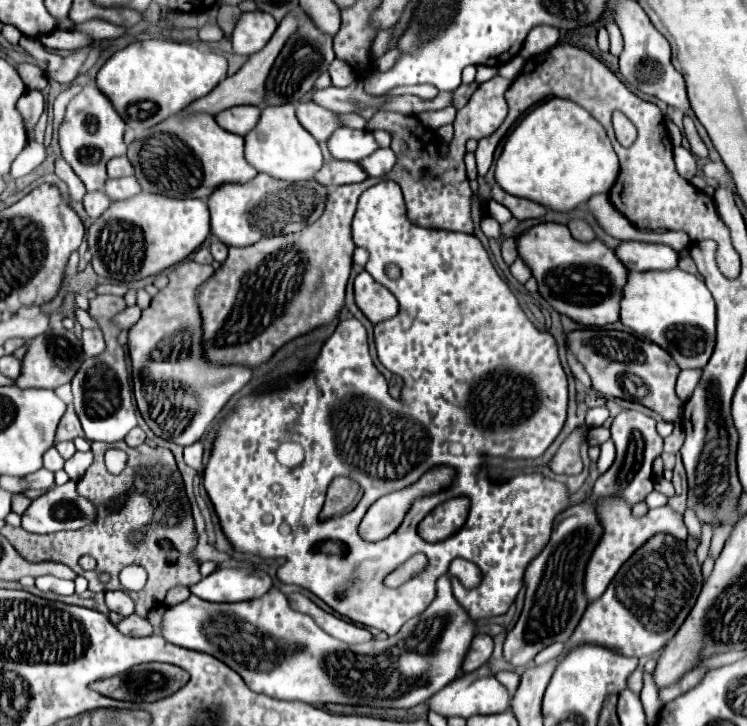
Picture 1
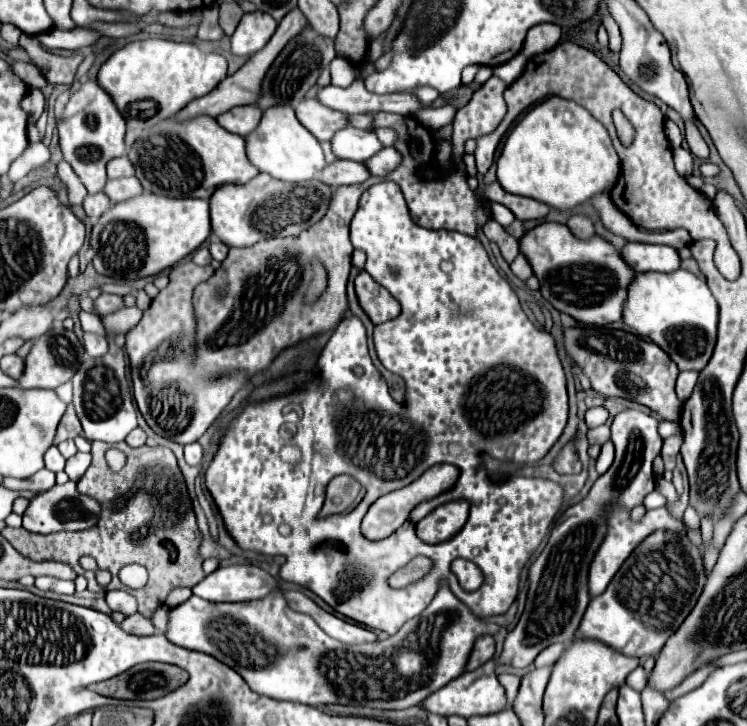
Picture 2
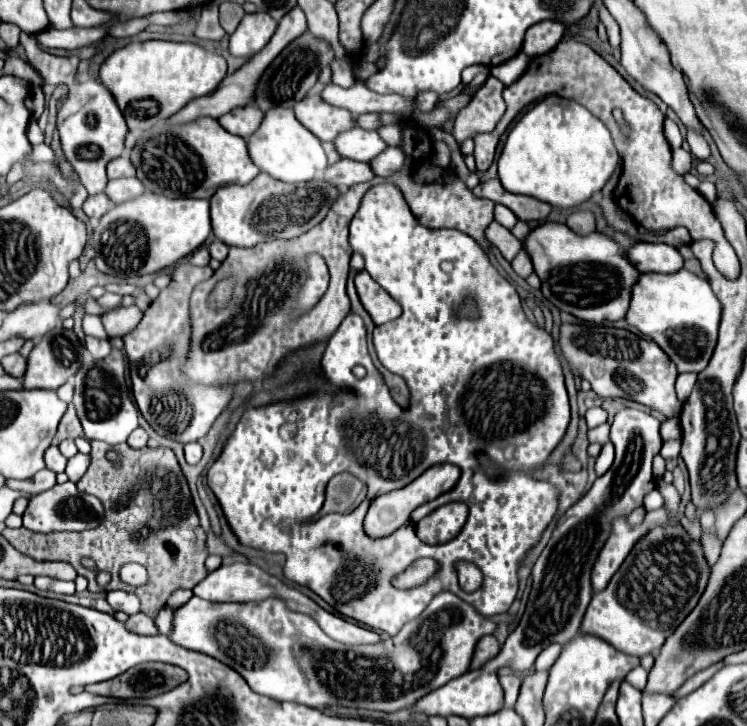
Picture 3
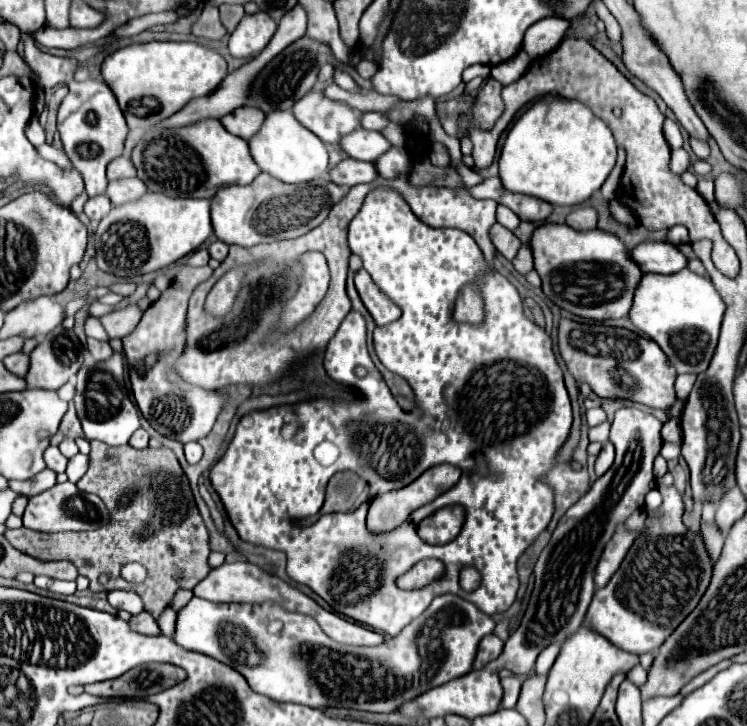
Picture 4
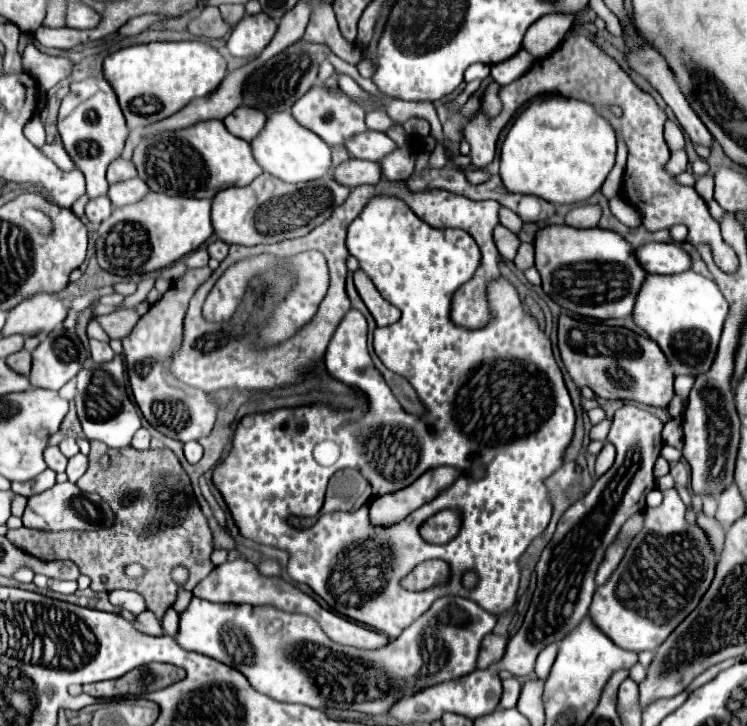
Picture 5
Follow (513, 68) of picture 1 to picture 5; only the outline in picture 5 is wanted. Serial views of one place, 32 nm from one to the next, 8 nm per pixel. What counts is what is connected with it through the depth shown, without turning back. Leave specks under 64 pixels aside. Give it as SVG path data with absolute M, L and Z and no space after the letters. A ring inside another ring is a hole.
M522 48L522 50L512 56L512 58L504 60L504 62L500 62L500 64L494 64L494 66L492 66L492 78L494 78L494 82L498 82L500 86L504 86L504 84L508 84L508 82L520 78L526 70L530 69L532 62L534 62L534 56L532 56L528 50Z

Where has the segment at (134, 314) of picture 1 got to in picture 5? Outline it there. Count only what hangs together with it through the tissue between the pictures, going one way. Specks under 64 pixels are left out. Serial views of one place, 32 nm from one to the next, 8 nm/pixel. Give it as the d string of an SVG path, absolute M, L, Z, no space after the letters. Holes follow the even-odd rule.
M134 308L128 310L114 310L112 314L104 314L104 316L96 316L96 322L104 328L104 332L110 338L124 338L130 334L130 330L134 328L134 324L138 322L138 314L132 312Z

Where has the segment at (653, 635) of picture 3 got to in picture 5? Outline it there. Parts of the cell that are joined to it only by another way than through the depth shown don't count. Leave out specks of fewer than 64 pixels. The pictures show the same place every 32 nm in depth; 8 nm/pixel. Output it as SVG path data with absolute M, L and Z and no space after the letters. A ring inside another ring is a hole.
M670 488L662 494L664 502L658 508L648 508L644 512L644 528L628 544L624 558L620 560L608 582L596 588L594 600L590 604L590 616L598 624L598 628L620 648L632 652L654 652L670 636L670 632L698 606L698 602L710 588L718 562L706 532L686 520L686 506L680 500L678 492Z

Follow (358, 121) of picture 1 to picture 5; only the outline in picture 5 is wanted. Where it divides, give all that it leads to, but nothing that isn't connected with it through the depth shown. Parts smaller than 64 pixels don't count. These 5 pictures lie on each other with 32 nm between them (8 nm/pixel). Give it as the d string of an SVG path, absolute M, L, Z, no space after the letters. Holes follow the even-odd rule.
M378 108L378 110L370 110L366 116L366 126L370 130L378 130L378 132L386 132L392 126L396 126L396 122L386 114L386 110Z

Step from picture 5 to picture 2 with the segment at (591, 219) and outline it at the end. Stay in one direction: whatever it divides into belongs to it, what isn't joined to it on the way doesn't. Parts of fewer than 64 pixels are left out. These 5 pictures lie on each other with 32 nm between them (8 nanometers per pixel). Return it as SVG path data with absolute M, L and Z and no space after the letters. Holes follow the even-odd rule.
M574 214L568 218L568 228L574 232L574 236L578 238L590 238L594 234L594 224L588 216L582 214Z

